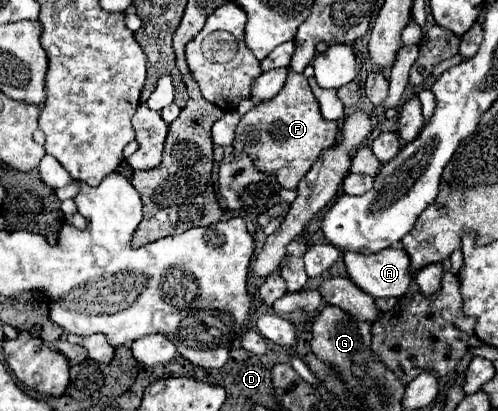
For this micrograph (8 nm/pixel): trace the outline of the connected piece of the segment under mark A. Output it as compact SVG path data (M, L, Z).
M398 246L378 254L348 252L344 264L348 278L374 298L404 296L412 284L410 258Z

